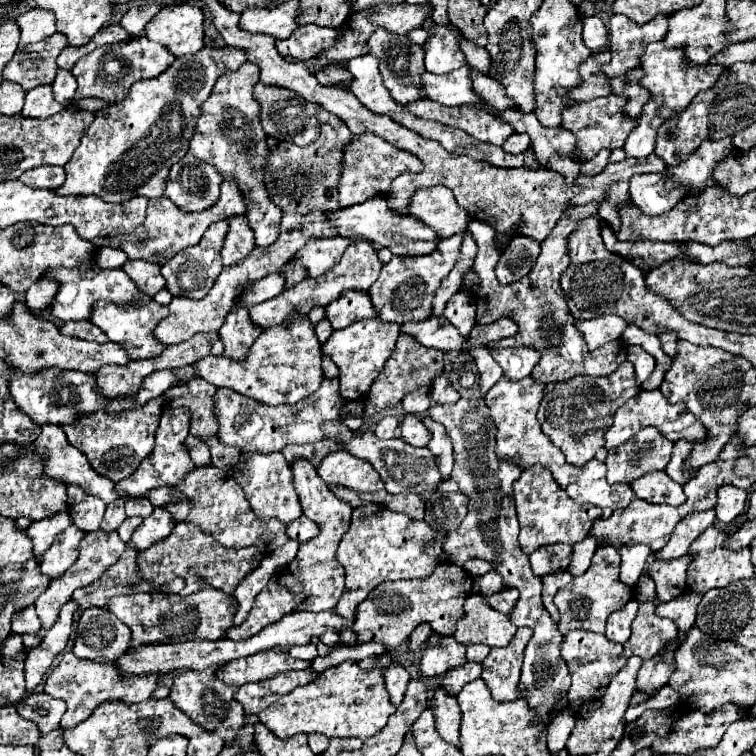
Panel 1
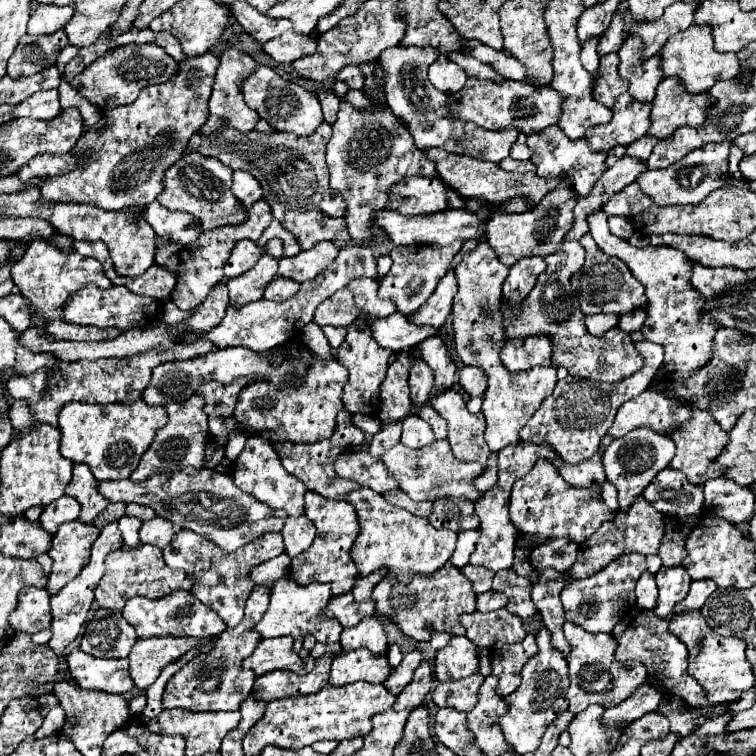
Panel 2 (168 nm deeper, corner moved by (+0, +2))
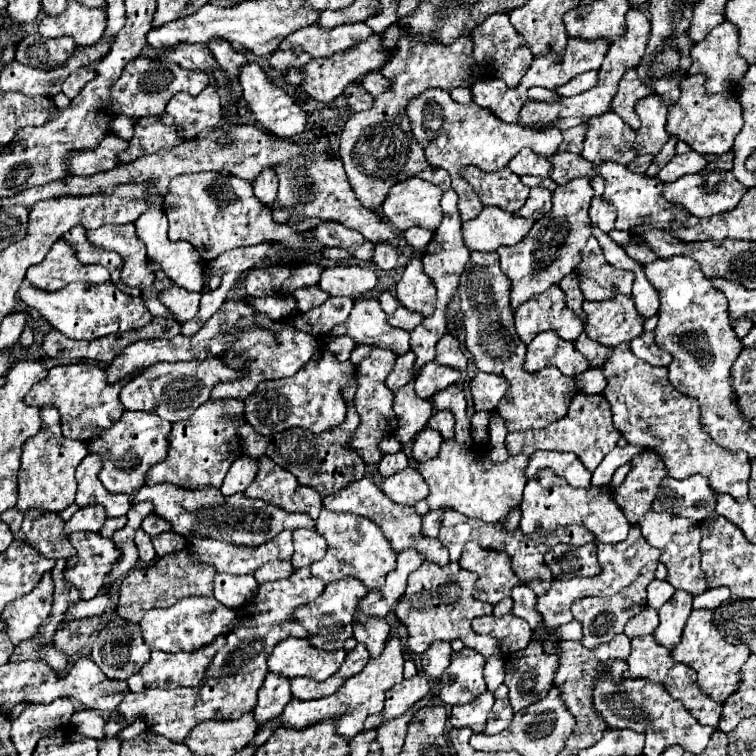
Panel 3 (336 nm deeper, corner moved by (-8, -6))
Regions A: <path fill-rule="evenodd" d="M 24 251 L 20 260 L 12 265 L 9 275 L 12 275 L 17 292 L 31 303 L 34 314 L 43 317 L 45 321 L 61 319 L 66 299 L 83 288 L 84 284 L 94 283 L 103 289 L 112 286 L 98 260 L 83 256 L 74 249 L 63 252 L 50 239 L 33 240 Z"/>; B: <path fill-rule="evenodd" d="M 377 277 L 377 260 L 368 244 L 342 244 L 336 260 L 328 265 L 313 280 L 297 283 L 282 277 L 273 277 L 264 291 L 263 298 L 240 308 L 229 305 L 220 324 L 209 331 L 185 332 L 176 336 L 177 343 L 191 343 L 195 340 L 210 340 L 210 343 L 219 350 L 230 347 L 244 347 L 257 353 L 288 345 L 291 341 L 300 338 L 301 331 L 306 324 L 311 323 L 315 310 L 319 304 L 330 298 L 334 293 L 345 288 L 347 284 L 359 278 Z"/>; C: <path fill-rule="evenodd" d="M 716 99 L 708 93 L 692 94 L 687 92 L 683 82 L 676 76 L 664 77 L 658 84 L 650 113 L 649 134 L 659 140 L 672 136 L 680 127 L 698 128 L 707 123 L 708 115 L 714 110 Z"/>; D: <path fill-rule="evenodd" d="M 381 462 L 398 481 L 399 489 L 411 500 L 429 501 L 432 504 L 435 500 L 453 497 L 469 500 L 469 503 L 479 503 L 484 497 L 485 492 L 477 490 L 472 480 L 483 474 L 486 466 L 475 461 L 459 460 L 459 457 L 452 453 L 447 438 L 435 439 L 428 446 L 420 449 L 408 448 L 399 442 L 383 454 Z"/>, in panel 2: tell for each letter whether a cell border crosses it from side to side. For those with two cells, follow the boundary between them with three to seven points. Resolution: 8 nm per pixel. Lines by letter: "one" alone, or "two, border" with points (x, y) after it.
A: one
B: two, border (300, 283), (299, 288), (293, 295), (281, 301), (263, 297)
C: one
D: one

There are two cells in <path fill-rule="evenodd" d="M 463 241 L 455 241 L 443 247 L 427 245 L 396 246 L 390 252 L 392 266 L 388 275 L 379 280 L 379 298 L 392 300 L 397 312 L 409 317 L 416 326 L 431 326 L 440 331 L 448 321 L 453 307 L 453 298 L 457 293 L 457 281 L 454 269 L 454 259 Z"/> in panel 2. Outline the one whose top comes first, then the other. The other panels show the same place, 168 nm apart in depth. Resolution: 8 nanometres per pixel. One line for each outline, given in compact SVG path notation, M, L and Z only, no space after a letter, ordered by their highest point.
M455 241L443 247L430 247L427 245L396 246L390 252L392 266L388 275L379 280L379 298L392 300L396 304L397 312L402 312L406 317L411 316L420 306L426 303L434 293L438 281L444 277L448 269L453 266L454 259L463 241Z
M451 268L438 281L434 293L426 300L426 303L409 316L410 322L416 326L431 326L440 331L451 314L453 298L456 293L456 275L454 269Z

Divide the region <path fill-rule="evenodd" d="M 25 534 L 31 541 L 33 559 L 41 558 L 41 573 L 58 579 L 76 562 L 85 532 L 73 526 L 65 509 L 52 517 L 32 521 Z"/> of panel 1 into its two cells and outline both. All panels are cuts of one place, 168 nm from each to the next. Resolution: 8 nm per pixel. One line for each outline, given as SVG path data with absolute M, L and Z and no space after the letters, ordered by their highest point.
M67 509L61 510L49 518L32 521L25 534L31 541L33 559L41 558L52 546L57 535L60 535L71 524Z
M71 523L66 530L57 535L52 546L41 556L39 567L42 574L50 579L58 579L64 572L76 562L79 554L79 544L84 538L85 532L82 532L77 526Z

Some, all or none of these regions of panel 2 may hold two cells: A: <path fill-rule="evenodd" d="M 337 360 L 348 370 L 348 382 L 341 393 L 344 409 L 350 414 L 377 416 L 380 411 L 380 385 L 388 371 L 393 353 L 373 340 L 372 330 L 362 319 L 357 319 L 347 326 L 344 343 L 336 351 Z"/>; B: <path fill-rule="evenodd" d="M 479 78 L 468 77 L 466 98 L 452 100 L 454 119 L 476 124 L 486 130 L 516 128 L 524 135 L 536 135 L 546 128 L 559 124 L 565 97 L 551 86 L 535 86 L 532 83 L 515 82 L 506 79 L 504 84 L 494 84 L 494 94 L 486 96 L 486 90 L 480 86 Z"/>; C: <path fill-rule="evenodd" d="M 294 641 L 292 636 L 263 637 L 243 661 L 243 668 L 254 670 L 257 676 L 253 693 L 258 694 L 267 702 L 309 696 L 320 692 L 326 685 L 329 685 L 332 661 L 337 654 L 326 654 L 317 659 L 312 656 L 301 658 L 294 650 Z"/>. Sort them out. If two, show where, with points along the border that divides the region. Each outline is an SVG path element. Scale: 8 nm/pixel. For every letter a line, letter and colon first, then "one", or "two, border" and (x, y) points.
A: one
B: one
C: two, border (315, 659), (313, 667), (306, 673), (300, 674), (288, 669), (277, 668), (257, 677)

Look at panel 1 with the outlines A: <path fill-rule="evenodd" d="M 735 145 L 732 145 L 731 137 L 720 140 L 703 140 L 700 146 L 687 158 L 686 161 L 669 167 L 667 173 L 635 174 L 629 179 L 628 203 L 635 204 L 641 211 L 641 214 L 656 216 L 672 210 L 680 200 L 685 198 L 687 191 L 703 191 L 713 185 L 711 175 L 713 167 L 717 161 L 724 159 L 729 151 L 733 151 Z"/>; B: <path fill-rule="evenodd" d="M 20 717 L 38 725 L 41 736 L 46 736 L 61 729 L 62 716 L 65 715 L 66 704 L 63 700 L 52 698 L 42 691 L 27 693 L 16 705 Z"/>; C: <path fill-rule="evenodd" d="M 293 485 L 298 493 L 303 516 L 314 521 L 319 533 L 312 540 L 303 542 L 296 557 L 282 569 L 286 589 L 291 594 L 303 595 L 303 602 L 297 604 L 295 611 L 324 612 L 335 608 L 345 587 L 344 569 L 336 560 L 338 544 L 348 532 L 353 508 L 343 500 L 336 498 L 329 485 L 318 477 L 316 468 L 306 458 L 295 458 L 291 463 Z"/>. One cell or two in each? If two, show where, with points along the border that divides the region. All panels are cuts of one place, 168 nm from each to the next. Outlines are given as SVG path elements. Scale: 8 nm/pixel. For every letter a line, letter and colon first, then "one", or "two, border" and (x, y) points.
A: one
B: one
C: one

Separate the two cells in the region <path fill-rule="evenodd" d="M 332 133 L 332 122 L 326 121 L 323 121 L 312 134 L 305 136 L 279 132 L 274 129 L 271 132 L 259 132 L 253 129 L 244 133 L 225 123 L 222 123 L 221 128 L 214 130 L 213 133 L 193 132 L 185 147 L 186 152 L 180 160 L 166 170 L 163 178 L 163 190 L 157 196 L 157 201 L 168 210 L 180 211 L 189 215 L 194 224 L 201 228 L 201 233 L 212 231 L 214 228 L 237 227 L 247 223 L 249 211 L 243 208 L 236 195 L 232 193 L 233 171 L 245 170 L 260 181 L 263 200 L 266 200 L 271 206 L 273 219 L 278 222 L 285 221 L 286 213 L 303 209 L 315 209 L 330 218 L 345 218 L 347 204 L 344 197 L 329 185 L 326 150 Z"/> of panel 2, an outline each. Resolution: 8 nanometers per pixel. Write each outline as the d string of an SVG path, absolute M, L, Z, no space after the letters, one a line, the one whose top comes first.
M323 121L312 134L297 136L288 132L239 132L222 123L213 133L193 132L185 147L187 153L199 152L220 160L233 171L245 170L260 181L263 200L271 206L273 219L283 223L285 215L293 210L315 209L330 218L345 218L347 204L340 192L330 188L329 168L326 162L328 141L332 137L332 122Z
M185 152L180 160L172 164L164 174L163 190L157 201L168 210L180 211L189 215L201 233L214 228L237 227L247 223L249 211L232 193L233 170L221 164L220 160L199 154Z

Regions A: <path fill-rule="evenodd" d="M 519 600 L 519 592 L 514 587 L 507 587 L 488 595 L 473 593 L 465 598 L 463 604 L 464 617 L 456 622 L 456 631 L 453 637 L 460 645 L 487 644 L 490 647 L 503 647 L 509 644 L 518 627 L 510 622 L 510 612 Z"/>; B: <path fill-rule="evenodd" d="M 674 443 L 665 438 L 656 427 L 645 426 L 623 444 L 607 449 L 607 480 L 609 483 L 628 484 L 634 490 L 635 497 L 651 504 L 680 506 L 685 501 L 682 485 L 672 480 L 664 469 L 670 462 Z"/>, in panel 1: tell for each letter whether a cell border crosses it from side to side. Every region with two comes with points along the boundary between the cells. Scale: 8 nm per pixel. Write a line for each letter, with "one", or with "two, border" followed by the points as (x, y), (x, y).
A: two, border (489, 597), (486, 601), (489, 605), (508, 615)
B: two, border (663, 471), (654, 470), (644, 473), (629, 485)

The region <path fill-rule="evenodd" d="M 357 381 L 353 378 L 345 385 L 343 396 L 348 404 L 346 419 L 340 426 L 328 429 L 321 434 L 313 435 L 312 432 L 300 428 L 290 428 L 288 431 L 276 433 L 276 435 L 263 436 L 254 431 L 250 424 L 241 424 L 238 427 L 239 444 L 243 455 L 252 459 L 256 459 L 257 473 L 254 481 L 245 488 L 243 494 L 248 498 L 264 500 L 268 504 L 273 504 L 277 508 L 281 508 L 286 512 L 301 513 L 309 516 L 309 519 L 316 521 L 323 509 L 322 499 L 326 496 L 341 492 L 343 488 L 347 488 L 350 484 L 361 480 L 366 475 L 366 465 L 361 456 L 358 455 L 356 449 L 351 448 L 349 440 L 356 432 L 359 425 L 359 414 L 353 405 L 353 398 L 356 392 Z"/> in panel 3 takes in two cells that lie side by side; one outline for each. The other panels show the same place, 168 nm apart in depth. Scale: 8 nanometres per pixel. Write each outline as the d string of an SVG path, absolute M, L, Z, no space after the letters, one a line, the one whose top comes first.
M353 378L348 385L345 385L343 391L343 396L348 404L344 422L321 434L313 435L308 430L290 428L288 431L276 433L276 435L263 436L263 434L255 432L250 424L241 424L238 427L238 435L243 455L252 459L264 455L272 458L278 466L292 472L302 486L314 488L321 497L341 492L343 488L361 480L366 475L367 464L358 455L356 449L349 445L349 440L352 440L352 435L359 425L359 414L356 413L353 405L356 385L357 381Z
M264 455L256 459L257 473L254 481L245 488L243 494L248 498L264 500L268 504L273 504L286 512L301 513L309 516L309 519L316 521L323 509L322 499L314 488L302 486L296 476L289 470L281 468L272 458Z

